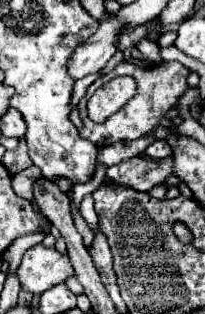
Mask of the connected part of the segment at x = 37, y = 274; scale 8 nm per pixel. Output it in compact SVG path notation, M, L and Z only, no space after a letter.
M37 244L25 252L17 274L23 290L41 294L51 286L65 282L69 276L75 276L75 270L67 254L57 252L55 246L47 248L43 244Z

